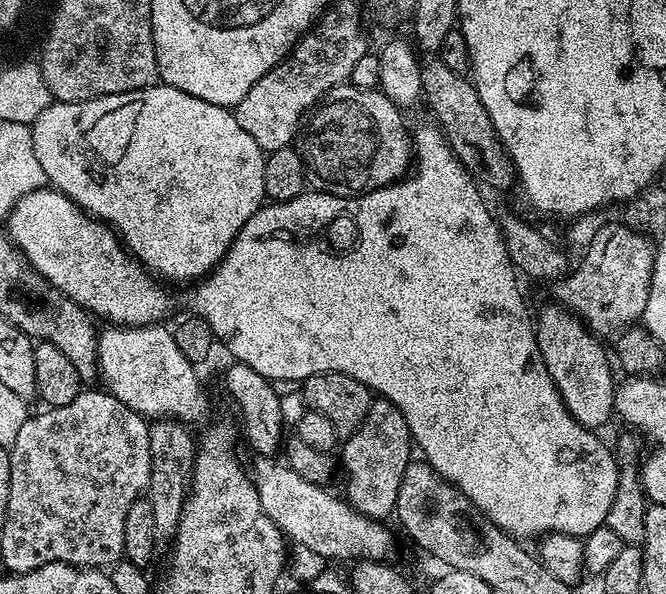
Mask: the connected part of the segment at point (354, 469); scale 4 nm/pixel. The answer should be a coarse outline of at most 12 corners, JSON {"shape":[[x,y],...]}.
{"shape":[[373,399],[343,444],[343,495],[372,520],[396,511],[414,441]]}

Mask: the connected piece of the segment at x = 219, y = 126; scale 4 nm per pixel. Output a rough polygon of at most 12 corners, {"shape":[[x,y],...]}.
{"shape":[[163,82],[52,102],[47,183],[196,282],[266,200],[235,111]]}

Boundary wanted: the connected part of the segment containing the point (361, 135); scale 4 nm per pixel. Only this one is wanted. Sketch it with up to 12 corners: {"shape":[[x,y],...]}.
{"shape":[[339,84],[303,121],[317,192],[365,196],[409,175],[405,113]]}

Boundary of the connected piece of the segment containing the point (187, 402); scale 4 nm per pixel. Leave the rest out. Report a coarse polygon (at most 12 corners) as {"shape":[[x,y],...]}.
{"shape":[[167,328],[99,333],[99,379],[145,418],[207,421],[197,365]]}

